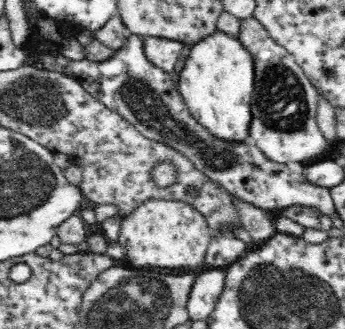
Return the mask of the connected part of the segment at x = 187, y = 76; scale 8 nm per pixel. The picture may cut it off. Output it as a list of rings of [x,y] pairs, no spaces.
[[[217,32],[190,46],[178,76],[179,95],[188,113],[212,136],[223,142],[251,141],[251,98],[254,92],[252,58],[237,38]]]

